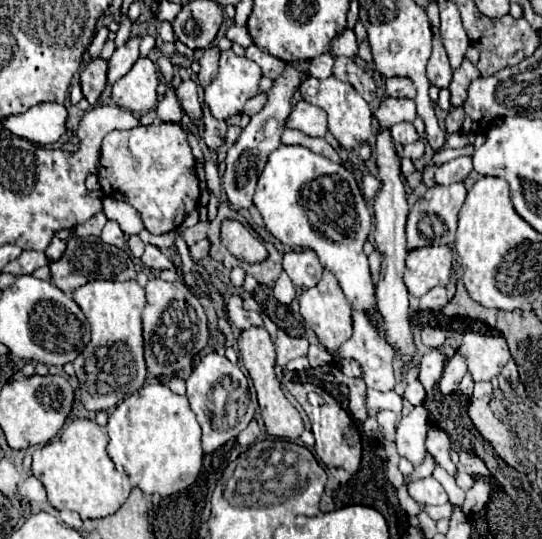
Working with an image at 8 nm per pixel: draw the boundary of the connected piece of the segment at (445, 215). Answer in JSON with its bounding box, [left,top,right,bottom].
[407,181,467,249]

